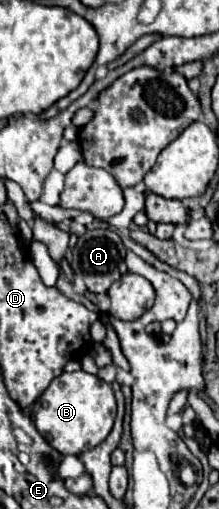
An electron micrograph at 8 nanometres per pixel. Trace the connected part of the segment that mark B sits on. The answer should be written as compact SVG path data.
M85 371L59 375L35 401L35 427L61 455L81 455L83 451L101 445L113 429L115 415L117 407L111 385Z

